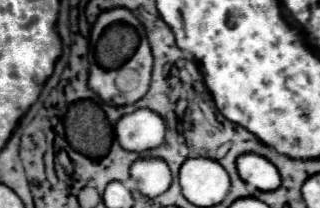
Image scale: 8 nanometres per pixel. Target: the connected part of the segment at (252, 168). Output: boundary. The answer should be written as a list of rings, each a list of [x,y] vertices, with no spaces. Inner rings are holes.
[[[241,155],[237,169],[241,179],[259,191],[275,191],[281,185],[277,167],[261,155]]]

